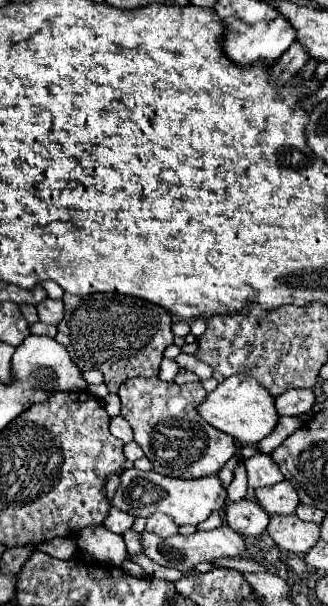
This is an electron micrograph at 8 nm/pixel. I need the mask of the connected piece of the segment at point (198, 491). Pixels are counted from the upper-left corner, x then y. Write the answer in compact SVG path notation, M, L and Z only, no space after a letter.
M125 469L121 473L121 485L111 501L117 509L127 511L135 517L149 517L155 511L163 511L175 519L177 525L197 525L205 521L213 511L221 511L227 503L227 489L223 487L217 475L201 477L201 479L171 479L163 477L155 471L143 473L139 469Z

